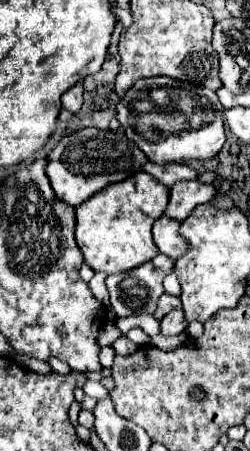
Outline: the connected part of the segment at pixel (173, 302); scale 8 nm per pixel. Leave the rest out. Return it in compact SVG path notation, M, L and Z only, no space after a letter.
M162 293L162 297L158 299L158 309L154 313L154 317L160 321L166 313L170 313L172 309L178 309L180 307L180 299L176 295L168 295L168 293Z

